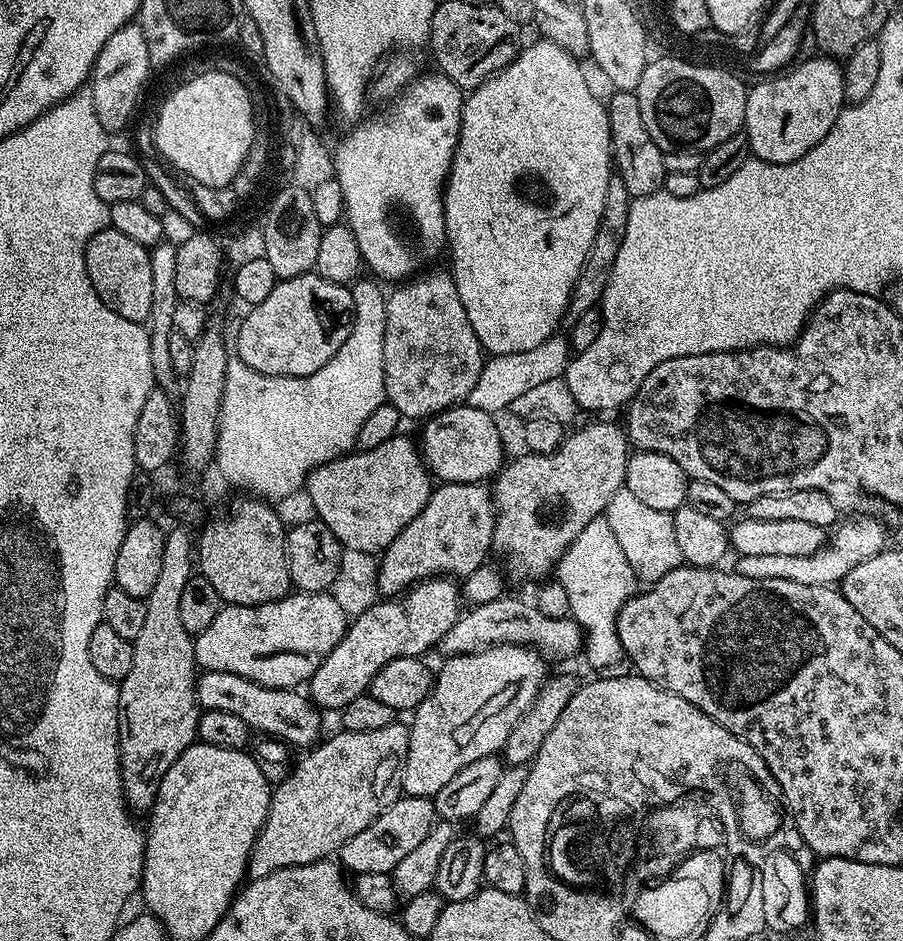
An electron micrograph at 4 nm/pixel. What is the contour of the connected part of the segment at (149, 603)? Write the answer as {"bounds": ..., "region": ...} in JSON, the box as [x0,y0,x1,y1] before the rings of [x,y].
{"bounds":[118,527,200,813],"region":[[[187,527],[168,528],[164,537],[162,550],[162,570],[154,585],[154,590],[144,600],[146,618],[138,638],[132,641],[134,663],[126,673],[126,678],[119,681],[118,687],[118,734],[120,735],[120,777],[124,787],[124,802],[133,813],[147,813],[156,803],[156,795],[162,786],[162,778],[166,778],[166,770],[174,766],[174,762],[192,744],[197,743],[200,730],[200,713],[196,702],[196,678],[198,665],[194,654],[193,633],[182,626],[182,614],[178,614],[182,606],[182,589],[194,575],[194,536]]]}

